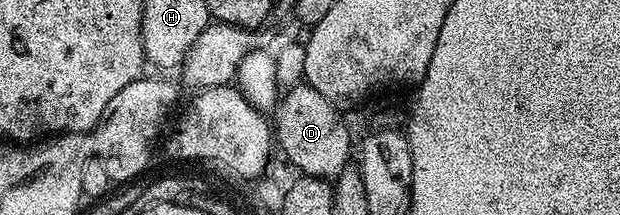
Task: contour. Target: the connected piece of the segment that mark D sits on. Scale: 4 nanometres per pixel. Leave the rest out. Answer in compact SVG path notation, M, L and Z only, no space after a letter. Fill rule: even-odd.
M299 84L285 91L284 99L277 105L276 146L286 153L286 158L307 178L333 180L351 161L350 130L342 119L343 111L333 106L316 88Z

